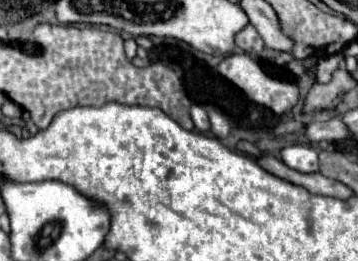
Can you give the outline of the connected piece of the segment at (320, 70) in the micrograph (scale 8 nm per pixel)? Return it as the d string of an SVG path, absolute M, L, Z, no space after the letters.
M341 53L331 55L331 57L325 57L325 59L320 59L320 63L317 65L314 75L315 82L329 83L329 81L331 81L333 71L335 71L335 69L337 69L337 65L339 65L339 59L341 59Z

